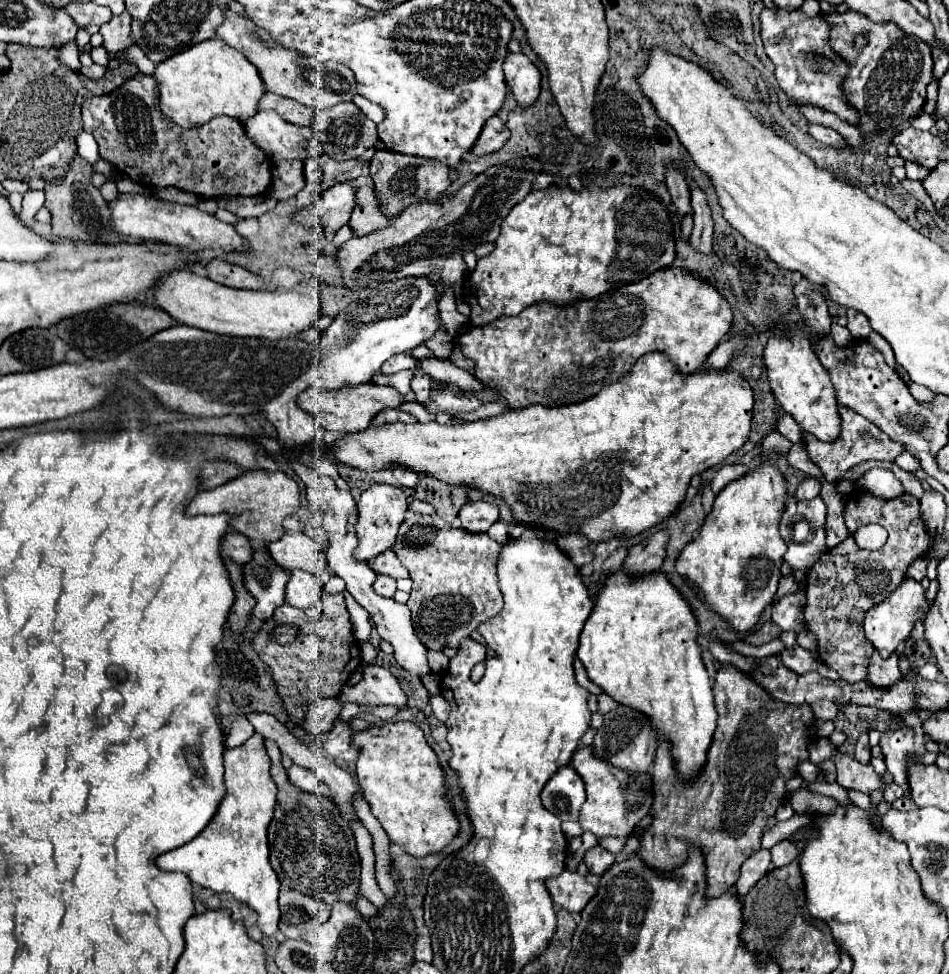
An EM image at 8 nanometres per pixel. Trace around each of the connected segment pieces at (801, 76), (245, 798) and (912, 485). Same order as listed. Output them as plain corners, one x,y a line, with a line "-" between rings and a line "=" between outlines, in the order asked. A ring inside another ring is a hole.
770,9
760,13
762,41
766,55
776,65
776,81
780,89
798,105
814,105
838,115
842,121
860,125
860,113
844,99
842,81
850,71
850,63
844,61
830,45
832,25
822,17
808,17
800,9
=
254,733
244,745
224,751
224,783
226,795
216,811
216,817
190,843
166,851
156,859
158,869
178,871
188,875
192,883
216,893
230,893
240,903
258,913
258,927
266,937
278,935
280,881
268,861
266,829
276,805
276,785
270,777
270,757
264,749
264,739
=
893,464
891,471
901,481
906,493
911,494
918,499
922,497
924,489
922,488
919,478
908,471
900,469
896,464

